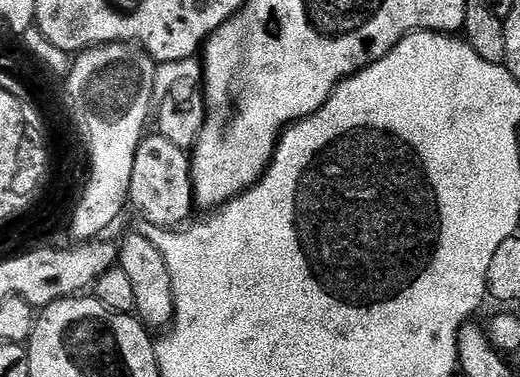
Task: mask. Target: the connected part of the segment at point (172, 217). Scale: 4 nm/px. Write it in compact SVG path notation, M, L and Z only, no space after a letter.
M158 132L144 137L143 143L139 146L139 151L135 153L129 202L132 207L135 205L155 226L167 226L163 228L182 227L184 225L182 222L190 216L191 209L196 209L197 206L196 186L191 179L191 158L188 151L182 150L177 144L173 144L173 140L164 138Z

